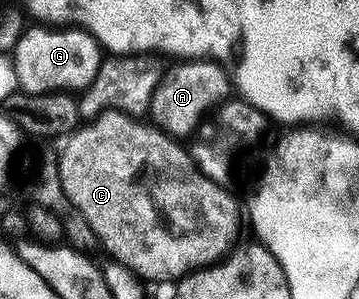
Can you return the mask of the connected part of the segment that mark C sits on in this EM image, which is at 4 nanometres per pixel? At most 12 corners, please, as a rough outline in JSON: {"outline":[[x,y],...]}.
{"outline":[[108,109],[64,138],[70,206],[114,262],[176,283],[242,206],[180,140]]}

